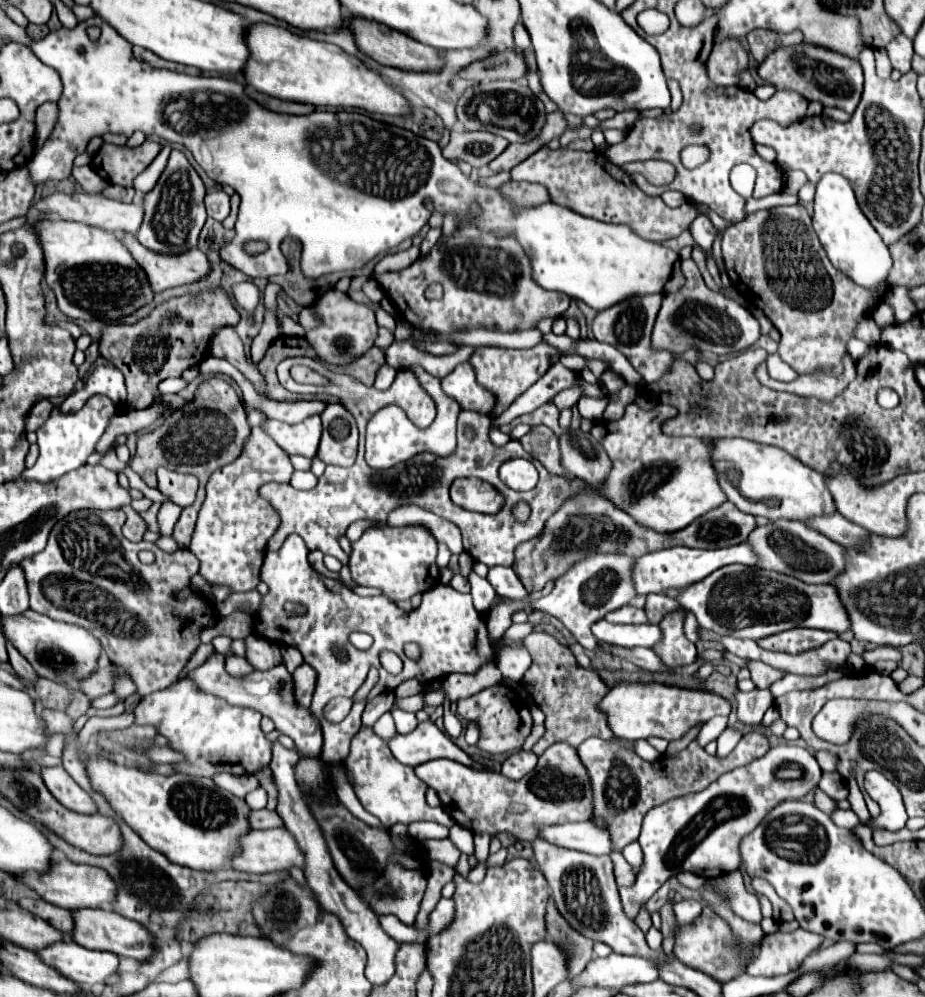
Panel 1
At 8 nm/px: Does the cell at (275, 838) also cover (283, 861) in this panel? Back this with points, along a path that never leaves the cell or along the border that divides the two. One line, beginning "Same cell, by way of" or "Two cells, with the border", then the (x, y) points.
Same cell, by way of (284, 847)

